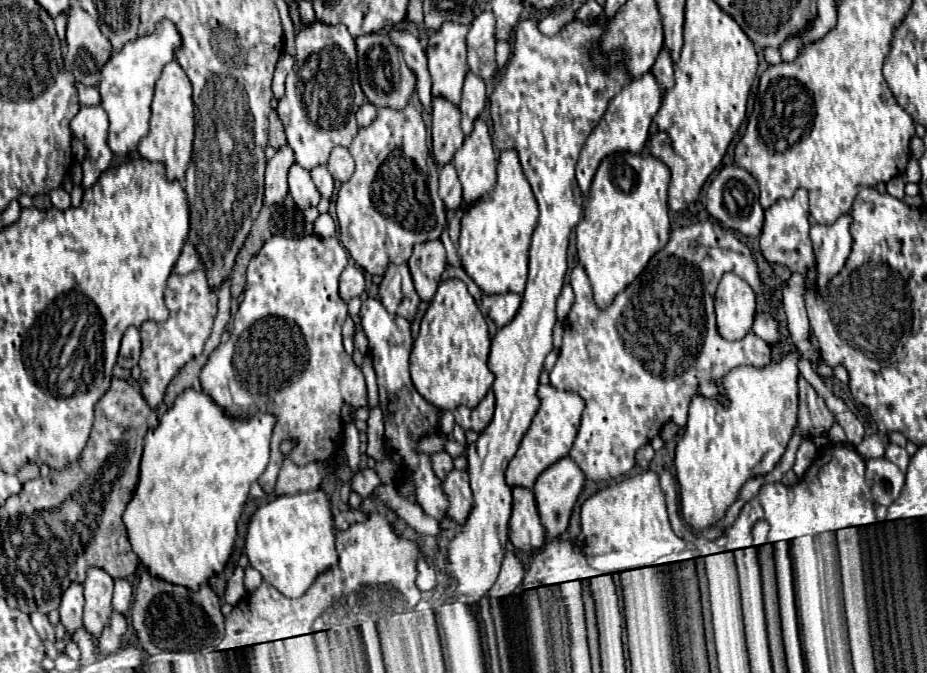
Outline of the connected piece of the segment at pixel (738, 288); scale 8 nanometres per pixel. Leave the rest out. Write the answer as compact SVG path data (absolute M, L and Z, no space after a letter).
M724 274L714 296L714 308L718 334L726 340L740 340L750 332L756 314L754 290L740 276Z

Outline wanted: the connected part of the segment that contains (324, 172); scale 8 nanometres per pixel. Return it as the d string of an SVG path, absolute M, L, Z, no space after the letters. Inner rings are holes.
M316 166L316 168L310 170L310 174L312 174L312 180L314 180L320 196L322 198L330 198L332 190L334 190L334 180L332 180L328 168L326 166Z

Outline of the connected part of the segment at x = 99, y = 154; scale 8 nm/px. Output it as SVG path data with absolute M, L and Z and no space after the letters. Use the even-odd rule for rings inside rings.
M90 106L90 108L80 108L80 112L72 120L72 132L78 140L86 144L86 158L82 162L84 178L82 186L90 188L100 172L108 170L112 162L112 150L108 148L108 116L100 106Z

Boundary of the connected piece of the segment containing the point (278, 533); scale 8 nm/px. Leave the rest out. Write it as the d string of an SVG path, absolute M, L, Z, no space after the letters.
M322 490L294 496L278 496L262 504L250 518L244 552L250 566L286 598L302 596L316 576L336 566L338 554L334 548L330 502Z

